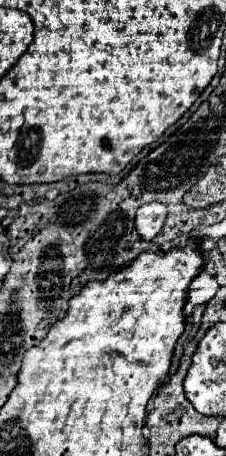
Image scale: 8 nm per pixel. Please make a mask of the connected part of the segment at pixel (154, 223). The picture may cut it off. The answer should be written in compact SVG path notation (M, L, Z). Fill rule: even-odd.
M148 202L136 212L136 230L144 240L152 240L166 224L168 208L162 202Z

